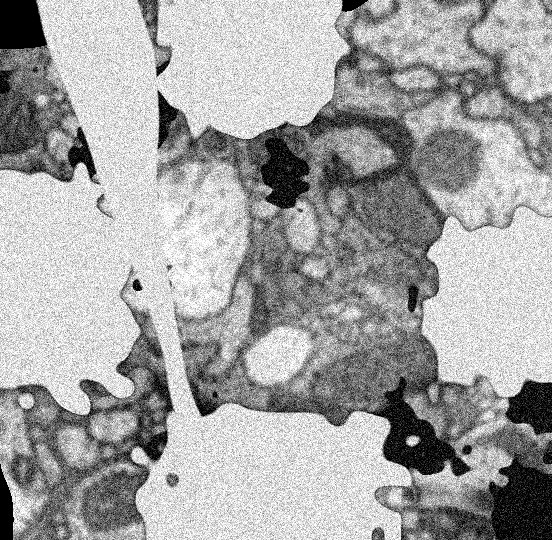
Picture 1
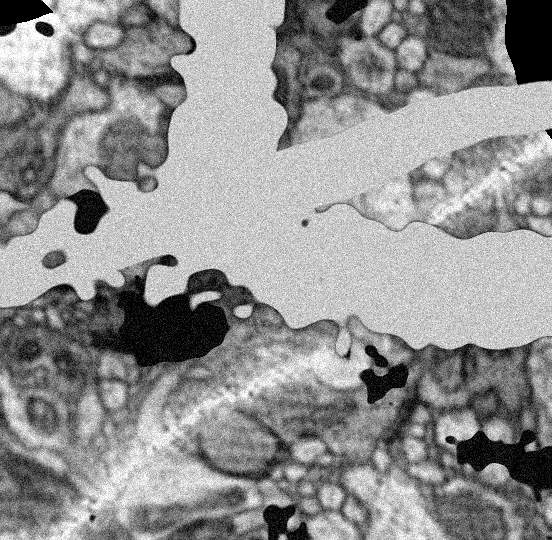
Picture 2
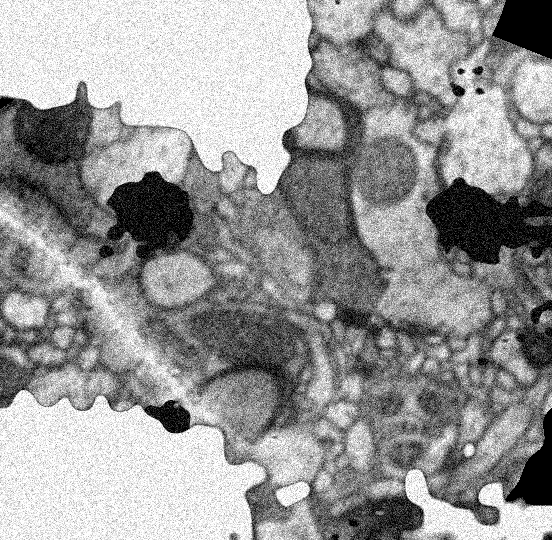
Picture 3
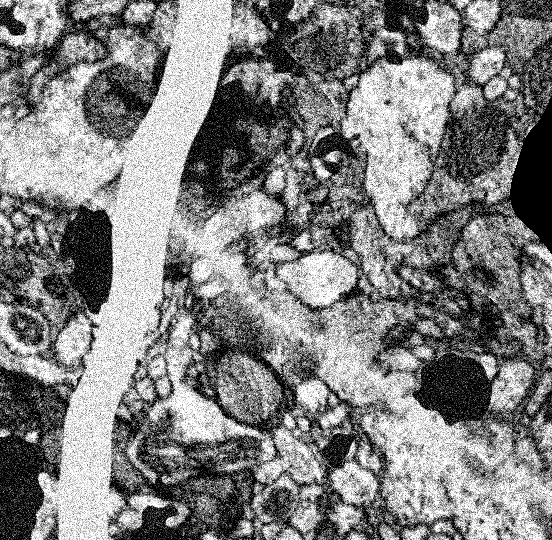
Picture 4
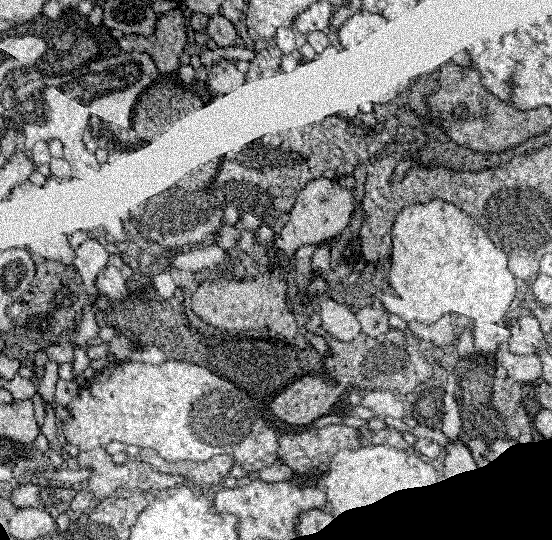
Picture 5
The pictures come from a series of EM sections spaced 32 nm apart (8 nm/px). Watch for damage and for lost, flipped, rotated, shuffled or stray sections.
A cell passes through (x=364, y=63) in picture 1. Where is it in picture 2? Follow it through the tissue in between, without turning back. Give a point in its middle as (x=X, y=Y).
(x=137, y=17)

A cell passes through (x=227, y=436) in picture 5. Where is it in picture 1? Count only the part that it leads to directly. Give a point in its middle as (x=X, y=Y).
(x=474, y=171)

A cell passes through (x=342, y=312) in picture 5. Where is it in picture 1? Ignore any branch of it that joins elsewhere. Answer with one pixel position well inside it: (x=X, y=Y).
(x=300, y=227)

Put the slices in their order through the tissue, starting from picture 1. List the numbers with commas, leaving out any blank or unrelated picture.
1, 2, 3, 4, 5

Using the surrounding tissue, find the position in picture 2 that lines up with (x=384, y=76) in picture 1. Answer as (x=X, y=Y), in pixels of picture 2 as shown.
(x=127, y=31)

